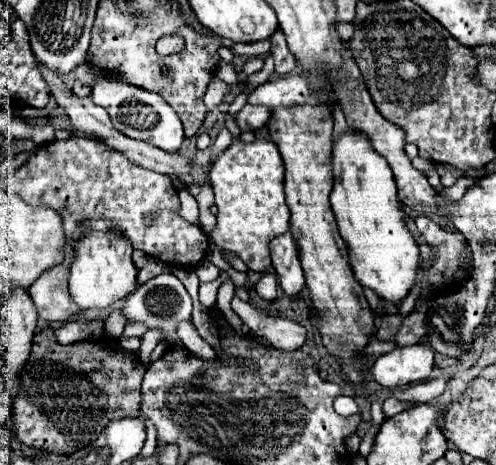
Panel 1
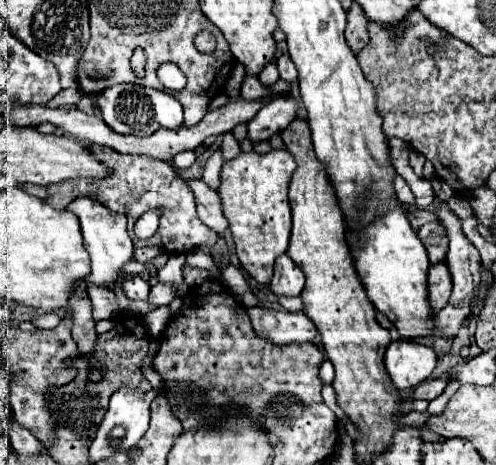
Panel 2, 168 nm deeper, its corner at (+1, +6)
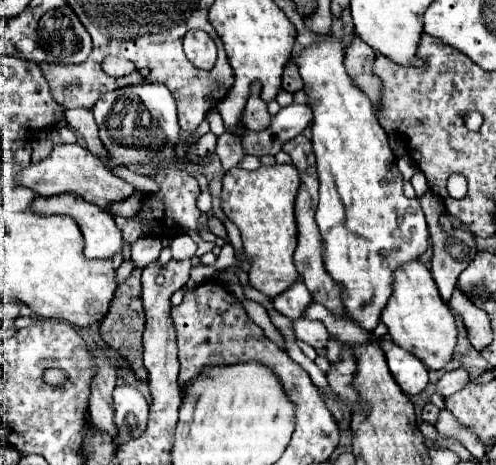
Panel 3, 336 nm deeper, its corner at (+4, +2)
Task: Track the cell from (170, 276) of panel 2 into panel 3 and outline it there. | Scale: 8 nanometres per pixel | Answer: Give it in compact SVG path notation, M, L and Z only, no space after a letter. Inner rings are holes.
M179 234L177 238L173 238L171 242L171 254L173 254L173 260L187 260L187 258L193 258L195 256L195 242L187 236L187 234Z

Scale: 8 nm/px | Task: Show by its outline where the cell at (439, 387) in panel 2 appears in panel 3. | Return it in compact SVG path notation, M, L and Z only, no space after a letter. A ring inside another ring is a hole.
M457 368L457 370L451 370L451 372L445 372L441 376L441 380L437 382L437 394L439 396L451 396L455 394L457 390L461 390L465 384L469 382L469 374L465 368Z

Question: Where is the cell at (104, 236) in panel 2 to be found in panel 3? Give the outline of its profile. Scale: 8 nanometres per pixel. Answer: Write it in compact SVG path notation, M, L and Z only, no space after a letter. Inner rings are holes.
M57 194L57 196L47 196L47 198L37 196L31 202L31 210L35 210L37 214L69 214L71 218L75 218L85 238L83 254L87 258L113 258L115 254L123 252L123 236L121 236L121 230L115 226L113 216L107 210L79 198L77 194Z

